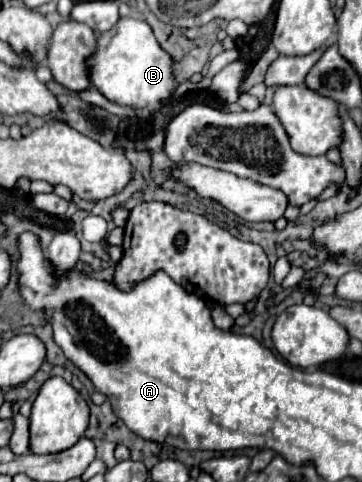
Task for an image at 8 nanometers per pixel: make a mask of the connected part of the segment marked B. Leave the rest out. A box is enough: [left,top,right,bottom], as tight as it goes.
[89,18,179,112]

